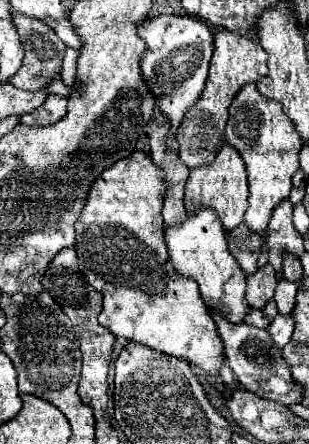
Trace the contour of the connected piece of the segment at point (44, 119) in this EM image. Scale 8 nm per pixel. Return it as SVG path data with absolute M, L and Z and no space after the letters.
M50 94L38 110L24 114L20 118L20 122L28 124L28 126L48 126L48 124L54 124L56 120L60 120L64 114L66 114L66 98L58 96L58 94Z

